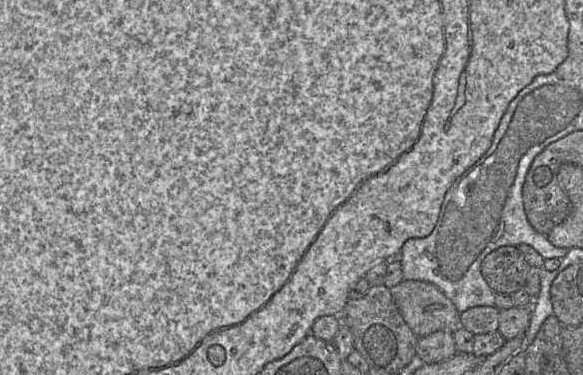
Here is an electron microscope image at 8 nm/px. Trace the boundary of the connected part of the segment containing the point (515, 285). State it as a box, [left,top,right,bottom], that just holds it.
[481,246,531,295]

